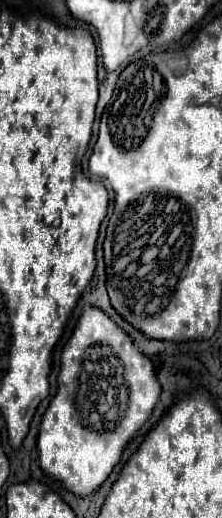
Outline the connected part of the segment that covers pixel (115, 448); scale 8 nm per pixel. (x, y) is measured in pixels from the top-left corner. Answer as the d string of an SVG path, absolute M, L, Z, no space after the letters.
M84 306L84 312L78 318L72 338L62 348L58 392L52 398L48 410L44 412L40 424L38 454L42 470L52 478L60 480L76 496L92 494L108 478L108 474L120 460L120 454L128 440L148 420L158 398L160 384L156 380L152 360L138 350L134 340L104 310L96 306Z

